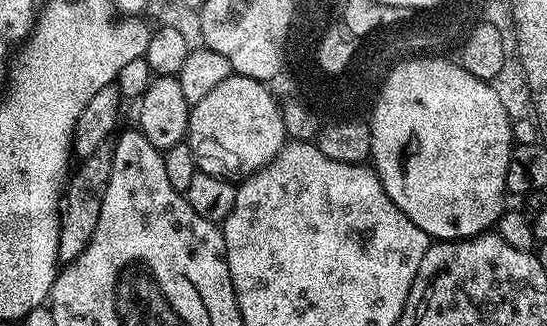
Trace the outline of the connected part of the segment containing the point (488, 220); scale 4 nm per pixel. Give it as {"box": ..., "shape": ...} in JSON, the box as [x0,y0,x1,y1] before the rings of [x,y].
{"box":[371,56,516,240],"shape":[[[428,56],[420,64],[401,67],[392,75],[390,82],[384,88],[382,103],[376,107],[375,113],[378,142],[371,153],[371,159],[373,164],[382,166],[382,175],[378,179],[384,184],[384,192],[388,192],[388,196],[396,204],[396,208],[400,208],[400,212],[404,212],[404,216],[408,216],[408,220],[412,220],[412,224],[416,224],[434,240],[475,238],[478,234],[487,233],[497,223],[504,209],[502,201],[508,198],[506,188],[508,160],[510,151],[516,142],[511,130],[511,118],[504,108],[504,104],[500,102],[500,97],[493,91],[491,83],[485,78],[472,76],[472,72],[468,72],[457,61],[452,61],[449,57],[438,59]]]}

